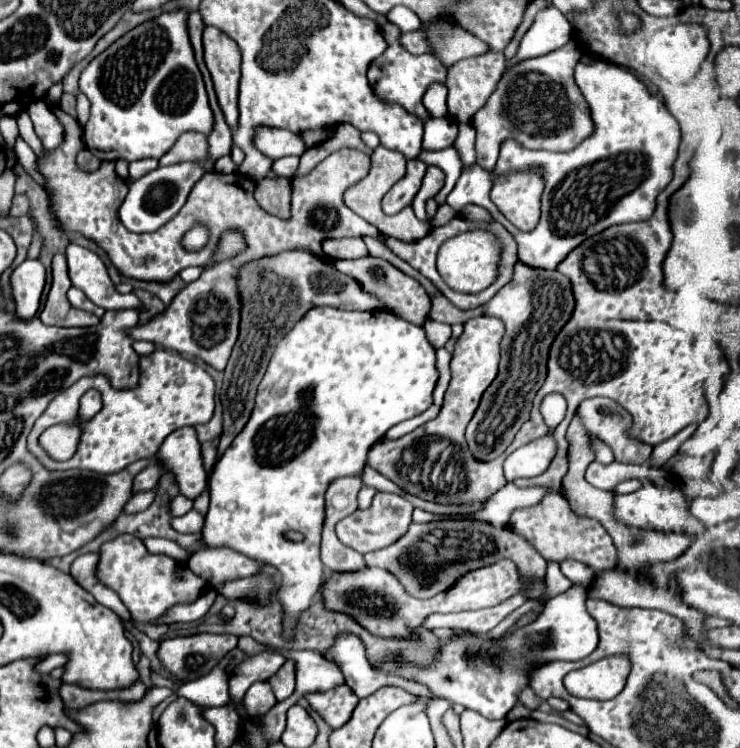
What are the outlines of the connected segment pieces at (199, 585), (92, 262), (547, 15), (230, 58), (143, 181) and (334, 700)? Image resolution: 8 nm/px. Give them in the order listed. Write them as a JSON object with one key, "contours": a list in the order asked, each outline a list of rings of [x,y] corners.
{"contours":[[[[129,533],[117,535],[113,541],[101,545],[95,575],[99,583],[107,585],[123,599],[125,607],[129,607],[133,615],[133,623],[141,625],[155,623],[173,605],[193,603],[207,589],[207,583],[193,575],[189,569],[177,569],[173,557],[163,553],[149,553],[145,543]]],[[[75,243],[67,245],[69,279],[73,287],[81,289],[95,305],[103,309],[141,309],[139,299],[133,293],[119,293],[107,275],[103,261],[89,249]]],[[[547,5],[535,15],[535,21],[531,29],[523,35],[515,57],[507,59],[507,67],[513,67],[517,61],[547,55],[563,47],[571,39],[571,35],[573,35],[571,21],[557,7]]],[[[205,27],[203,31],[203,57],[211,73],[219,105],[225,113],[229,127],[237,127],[237,87],[239,87],[239,47],[217,27]]],[[[179,163],[179,165],[169,165],[169,167],[157,167],[155,171],[147,173],[145,177],[133,181],[129,187],[129,193],[119,209],[121,223],[129,231],[135,231],[135,233],[159,229],[173,215],[177,215],[177,211],[183,207],[191,187],[203,177],[203,173],[205,173],[203,167],[183,167],[183,163]]],[[[347,684],[325,693],[306,694],[304,697],[333,730],[343,727],[351,719],[359,702],[359,698]]]]}

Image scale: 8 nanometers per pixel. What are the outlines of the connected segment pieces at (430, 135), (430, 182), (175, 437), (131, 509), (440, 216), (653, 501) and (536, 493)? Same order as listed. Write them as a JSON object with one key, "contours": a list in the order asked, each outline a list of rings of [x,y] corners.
{"contours":[[[[431,117],[425,121],[425,133],[423,133],[423,149],[425,151],[441,151],[443,147],[449,147],[457,137],[457,121],[451,121],[451,125],[445,125],[445,117]]],[[[435,165],[427,167],[423,185],[413,199],[413,209],[415,209],[415,215],[419,221],[425,221],[425,201],[439,193],[439,189],[443,187],[443,179],[445,179],[445,175],[443,175],[443,171],[439,171],[439,167],[435,167]]],[[[183,427],[171,433],[163,441],[159,455],[155,455],[155,461],[163,465],[165,471],[173,473],[181,495],[195,499],[199,491],[203,491],[207,473],[203,469],[201,445],[193,427]]],[[[155,488],[151,491],[139,492],[133,495],[124,507],[125,514],[144,511],[151,505],[155,497]]],[[[446,203],[438,206],[437,212],[431,221],[433,228],[446,225],[451,218],[457,216],[457,213]]],[[[645,485],[635,493],[615,495],[615,517],[627,525],[645,527],[645,529],[659,529],[659,531],[681,531],[695,537],[705,527],[689,513],[685,495],[679,487],[665,487],[665,485]]],[[[507,483],[507,487],[503,487],[501,491],[497,491],[481,511],[475,513],[477,521],[489,523],[495,529],[501,529],[507,519],[509,513],[513,509],[525,507],[525,505],[533,505],[539,503],[539,499],[543,497],[543,489],[541,487],[527,487],[527,489],[519,489],[513,483]]]]}

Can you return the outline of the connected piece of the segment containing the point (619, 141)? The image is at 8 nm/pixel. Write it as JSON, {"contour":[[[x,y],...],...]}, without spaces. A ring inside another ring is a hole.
{"contour":[[[599,59],[593,63],[579,63],[575,67],[575,83],[589,103],[595,129],[573,151],[531,151],[519,147],[521,143],[515,139],[505,139],[501,143],[495,169],[497,173],[525,169],[529,165],[543,165],[547,169],[541,221],[533,231],[523,233],[503,217],[503,213],[489,199],[489,173],[477,164],[461,169],[461,177],[447,197],[447,203],[455,211],[461,211],[469,203],[491,211],[493,219],[503,223],[503,227],[515,235],[519,259],[531,267],[555,269],[569,251],[583,243],[583,239],[597,235],[611,225],[643,221],[651,217],[659,191],[665,189],[665,185],[671,181],[673,161],[677,157],[681,139],[679,123],[667,111],[665,103],[653,97],[647,87],[631,73]],[[553,199],[555,225],[551,213]]]}

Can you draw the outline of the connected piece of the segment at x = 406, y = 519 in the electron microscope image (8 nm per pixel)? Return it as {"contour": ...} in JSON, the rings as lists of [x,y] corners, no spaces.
{"contour":[[[377,493],[373,499],[373,505],[369,509],[365,509],[365,511],[357,509],[355,513],[351,513],[349,517],[345,517],[337,523],[337,537],[347,547],[351,547],[359,553],[369,553],[369,551],[387,547],[397,537],[401,537],[411,524],[411,513],[413,513],[413,505],[407,499],[403,499],[399,495],[391,495],[391,493]]]}

